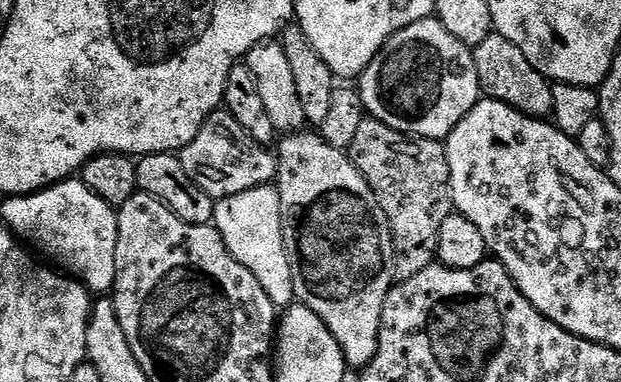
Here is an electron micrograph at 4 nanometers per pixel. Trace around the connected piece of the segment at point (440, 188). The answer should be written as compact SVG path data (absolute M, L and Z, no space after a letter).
M367 116L352 139L348 157L360 176L368 180L380 208L384 208L384 216L388 216L394 249L395 279L398 282L412 280L412 276L424 272L424 268L435 265L440 227L454 210L454 202L450 198L450 169L445 145L437 138L416 138L402 134L396 128L388 128L388 124Z

